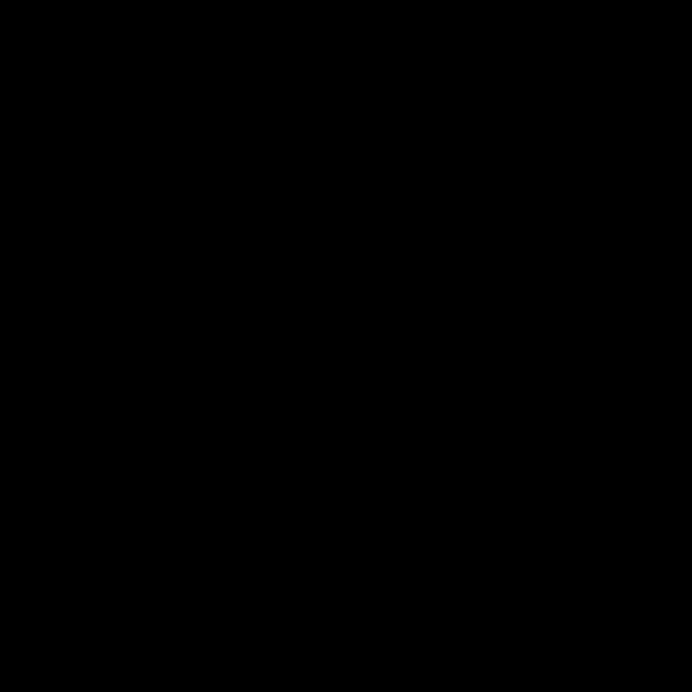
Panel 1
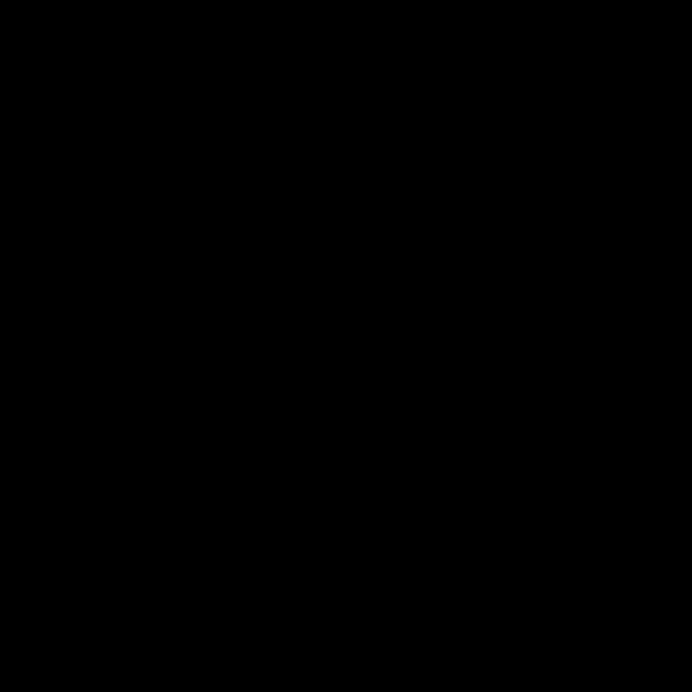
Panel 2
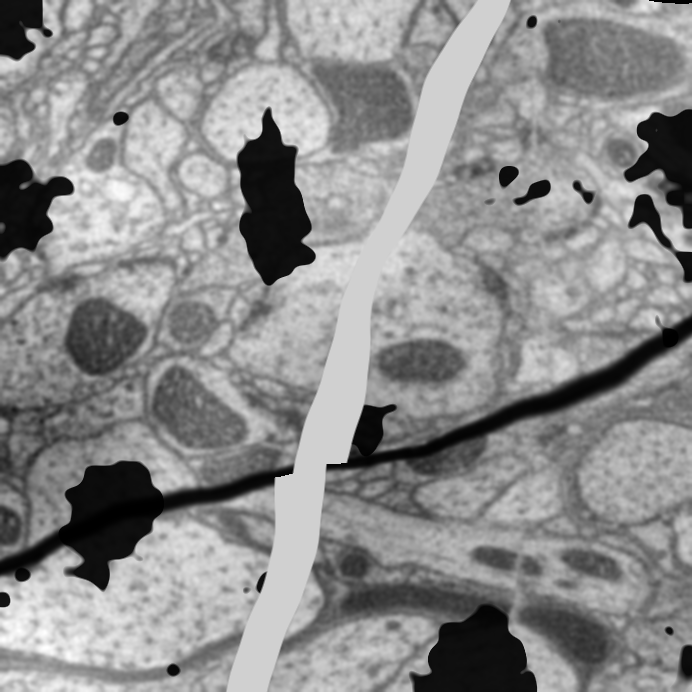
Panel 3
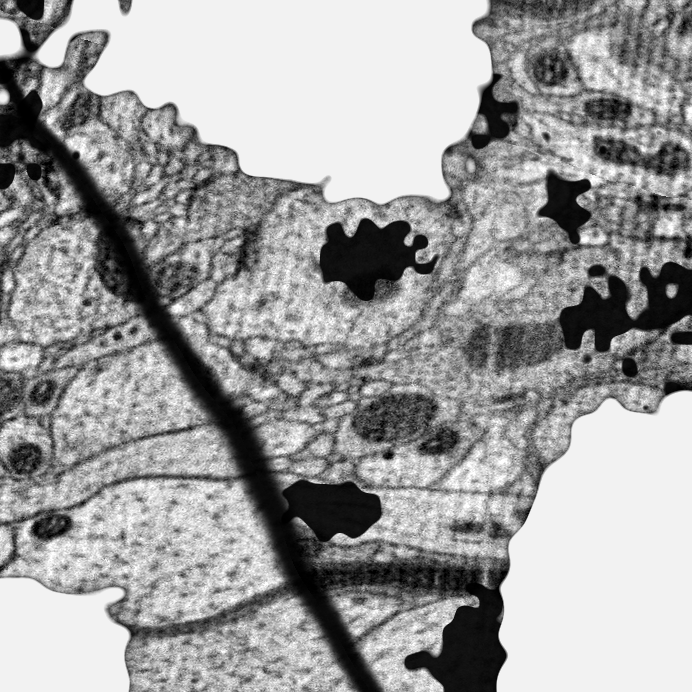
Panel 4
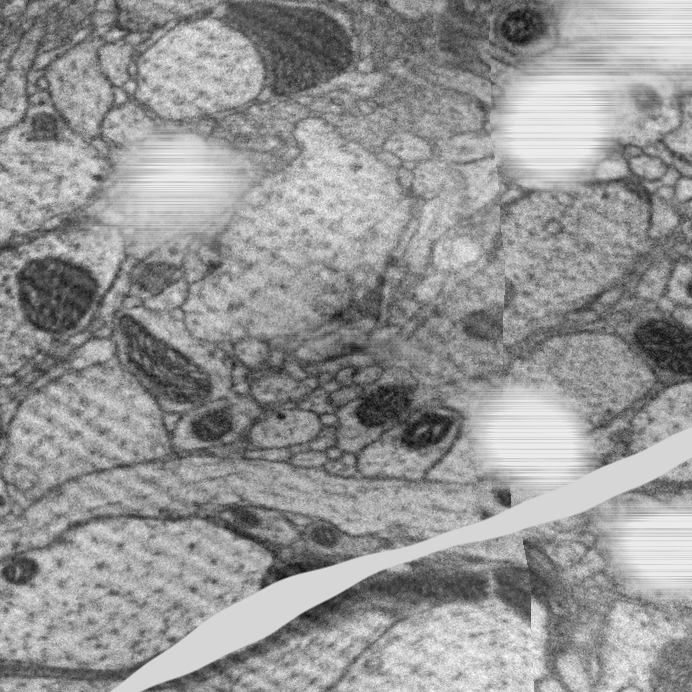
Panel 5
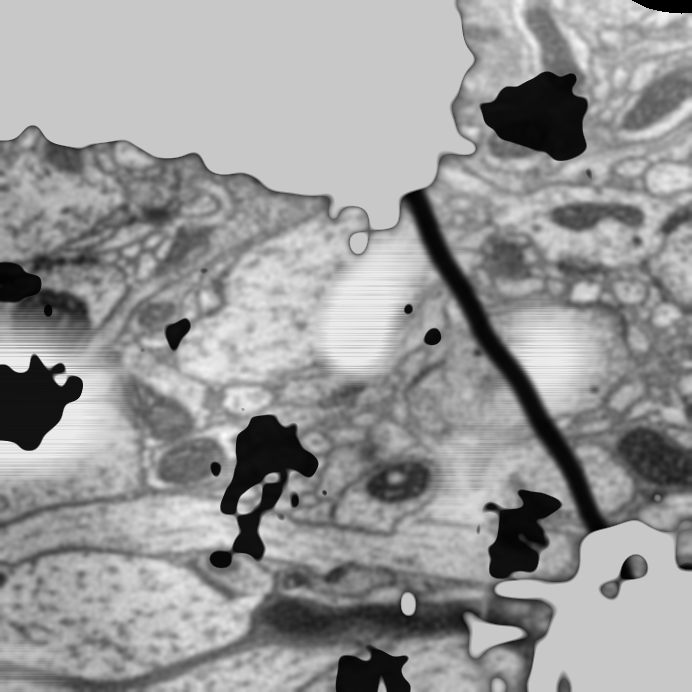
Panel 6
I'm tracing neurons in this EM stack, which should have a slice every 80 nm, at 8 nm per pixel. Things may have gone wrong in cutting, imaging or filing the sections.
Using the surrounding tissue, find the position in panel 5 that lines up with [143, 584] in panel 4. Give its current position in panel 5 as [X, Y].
[108, 626]

